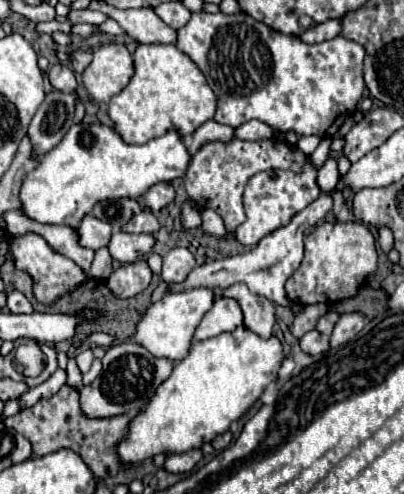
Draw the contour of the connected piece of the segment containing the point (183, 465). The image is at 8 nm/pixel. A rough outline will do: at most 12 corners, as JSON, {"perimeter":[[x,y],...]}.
{"perimeter":[[201,450],[171,454],[165,470],[171,474],[191,472]]}

